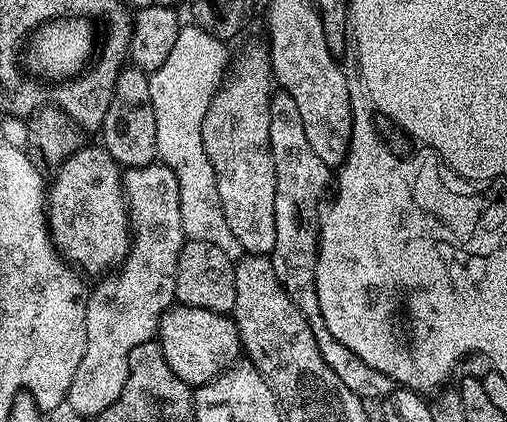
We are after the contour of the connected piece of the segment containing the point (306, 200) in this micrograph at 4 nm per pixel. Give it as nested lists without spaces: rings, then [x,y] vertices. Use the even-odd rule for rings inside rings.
[[[283,92],[272,95],[270,148],[276,173],[276,195],[274,196],[276,246],[270,255],[274,272],[278,272],[278,280],[282,288],[286,288],[290,300],[294,300],[302,316],[306,316],[314,332],[314,340],[318,340],[322,360],[330,364],[338,380],[342,380],[342,384],[346,384],[346,388],[350,388],[350,392],[354,392],[362,400],[369,400],[368,398],[383,400],[394,389],[392,378],[378,372],[378,368],[370,368],[370,364],[354,356],[354,352],[350,352],[346,344],[338,344],[338,340],[330,336],[330,328],[326,328],[326,320],[322,320],[322,308],[318,308],[318,292],[316,291],[318,215],[333,185],[334,174],[330,167],[322,164],[322,160],[318,160],[318,156],[314,156],[310,148],[310,140],[306,140],[306,128],[302,128],[302,115],[298,113],[298,104],[294,104],[293,98]],[[320,201],[322,201],[321,206]]]

